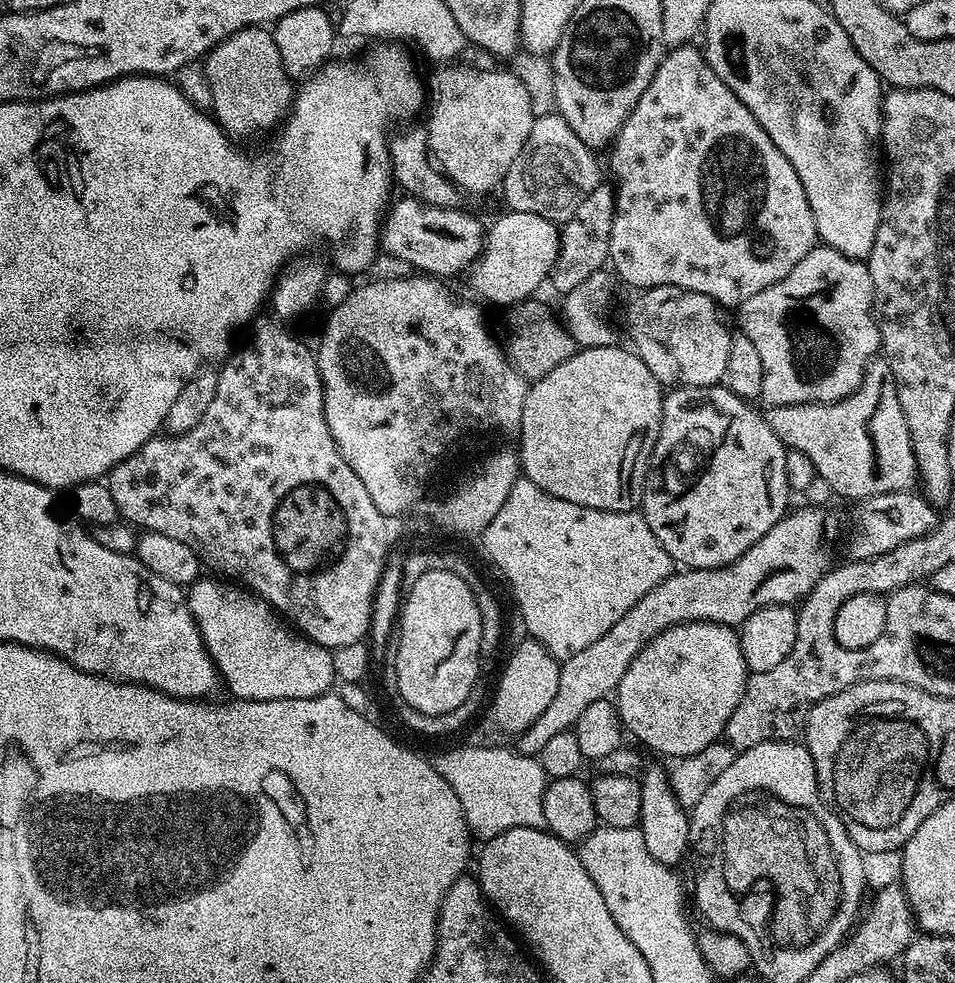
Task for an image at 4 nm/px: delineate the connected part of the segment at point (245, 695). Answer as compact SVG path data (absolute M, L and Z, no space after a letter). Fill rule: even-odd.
M201 578L187 589L188 605L192 617L204 639L208 657L216 663L219 679L232 691L238 700L293 700L294 698L314 698L323 696L334 684L334 662L332 652L316 644L299 631L293 630L278 615L266 600L261 600L255 592L236 582L225 582L220 578Z

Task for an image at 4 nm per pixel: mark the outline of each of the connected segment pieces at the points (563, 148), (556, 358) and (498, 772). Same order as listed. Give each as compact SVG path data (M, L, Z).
M549 111L549 116L537 115L532 121L530 138L522 146L522 154L514 158L514 166L506 170L502 185L504 200L513 212L538 214L547 220L565 222L590 192L602 182L597 153L586 146L559 112Z
M529 298L519 304L509 307L508 312L508 344L506 340L506 355L508 361L523 374L525 380L535 382L540 380L554 366L562 366L562 362L569 360L578 345L566 330L563 319L556 316L540 301L540 298Z
M468 744L464 748L448 748L431 757L434 770L438 770L438 774L450 782L454 794L458 794L468 830L477 841L493 840L498 834L515 828L545 827L542 798L546 784L539 759L510 749Z

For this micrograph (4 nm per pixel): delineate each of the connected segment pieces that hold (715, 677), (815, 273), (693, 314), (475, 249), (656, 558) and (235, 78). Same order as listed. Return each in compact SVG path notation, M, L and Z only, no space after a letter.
M692 620L688 624L675 624L666 630L662 630L662 634L655 636L636 655L634 662L630 662L630 670L626 670L626 674L622 674L622 682L616 688L614 696L616 709L620 711L620 723L624 725L631 735L633 732L646 747L653 748L654 751L661 752L664 756L679 758L690 754L698 754L698 750L717 743L723 737L726 722L730 718L730 714L734 714L734 706L738 706L738 698L742 698L744 693L744 684L748 681L748 673L748 667L744 664L744 659L742 658L740 637L735 627L727 624L715 624L709 620Z
M817 246L782 278L782 282L774 282L774 286L766 286L766 290L758 290L754 298L746 298L746 302L738 305L740 312L739 331L754 342L754 347L758 350L758 355L762 361L762 394L760 400L768 406L786 406L787 404L829 404L835 400L841 400L849 396L854 389L859 386L864 377L864 371L868 368L868 363L881 351L880 326L876 323L874 315L874 297L872 291L872 279L868 273L868 265L863 260L852 260L849 256L844 256L838 250L827 246Z
M665 284L643 289L637 296L640 297L628 308L628 336L632 339L631 347L636 356L646 362L650 374L654 374L654 378L664 386L711 388L719 385L724 378L726 358L730 358L732 332L724 325L716 301L706 294Z
M403 198L391 205L387 209L382 221L380 230L380 243L383 251L388 251L396 260L401 260L404 264L409 264L409 269L420 274L427 274L437 278L449 278L467 273L472 265L476 263L480 256L480 251L484 248L484 238L486 235L486 224L483 224L476 216L471 216L468 212L463 212L463 207L443 208L433 204L425 204L423 200Z
M527 478L516 480L514 486L510 486L502 510L498 510L494 522L484 528L482 539L485 554L496 563L497 570L512 587L512 596L528 627L527 635L560 662L598 642L634 602L646 598L654 586L674 571L672 556L666 554L666 546L654 538L654 530L650 530L643 511L607 512L578 506L578 502L565 502L563 498L554 498L554 494L546 494L542 486L534 486Z
M267 27L243 28L230 34L209 50L202 63L206 82L210 82L211 115L229 136L271 133L289 115L294 80L282 66L278 46L274 46L274 38Z

